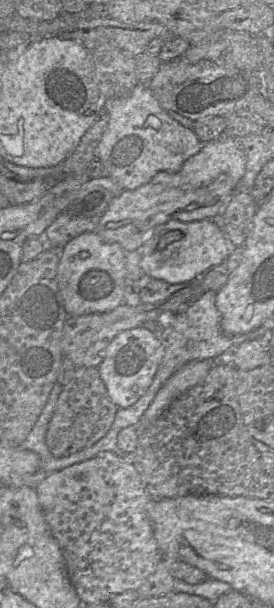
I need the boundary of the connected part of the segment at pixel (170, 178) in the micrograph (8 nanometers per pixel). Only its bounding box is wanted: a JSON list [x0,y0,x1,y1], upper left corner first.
[95,136,246,252]

